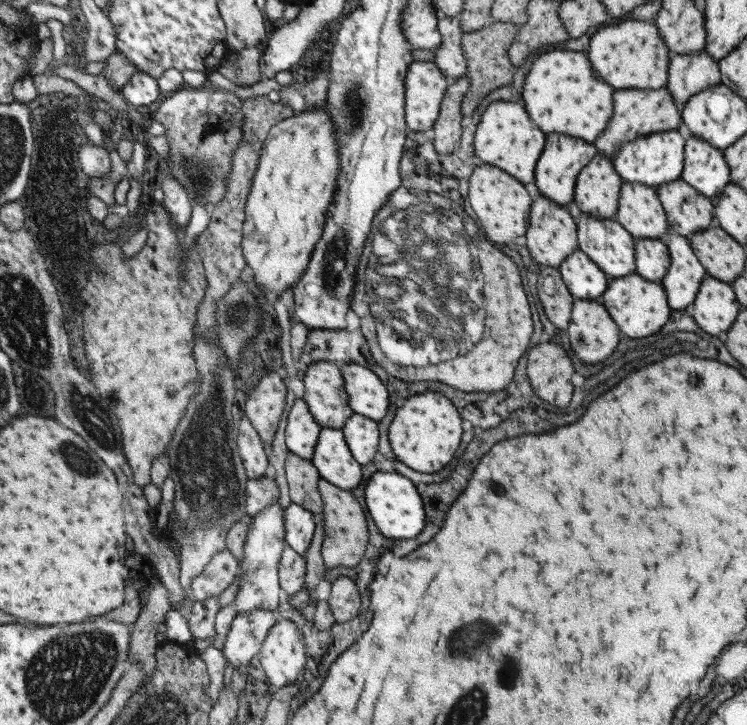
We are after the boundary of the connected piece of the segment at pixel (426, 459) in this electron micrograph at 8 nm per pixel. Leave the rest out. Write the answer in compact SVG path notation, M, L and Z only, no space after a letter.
M428 392L420 396L412 396L398 408L396 416L390 424L390 446L398 460L403 462L412 472L440 472L456 454L462 442L462 418L456 406L438 392Z

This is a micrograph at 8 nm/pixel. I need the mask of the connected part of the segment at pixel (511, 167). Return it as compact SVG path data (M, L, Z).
M497 99L485 107L480 118L473 140L479 163L497 166L524 185L534 182L537 162L546 146L546 135L530 120L523 104Z

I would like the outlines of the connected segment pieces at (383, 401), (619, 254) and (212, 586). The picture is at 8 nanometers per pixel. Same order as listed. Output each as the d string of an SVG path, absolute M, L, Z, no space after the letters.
M354 363L341 364L342 380L352 409L362 417L381 421L388 412L388 390L373 370Z
M581 212L579 219L577 224L578 248L590 257L607 274L608 278L622 278L635 272L635 241L637 238L612 218L598 218Z
M227 548L214 554L204 572L192 582L194 600L202 601L220 596L235 580L239 566L240 564Z

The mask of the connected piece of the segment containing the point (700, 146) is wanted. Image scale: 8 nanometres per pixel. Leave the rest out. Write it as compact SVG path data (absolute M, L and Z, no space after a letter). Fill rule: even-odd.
M686 138L681 179L707 198L720 194L731 182L723 151L702 138Z

